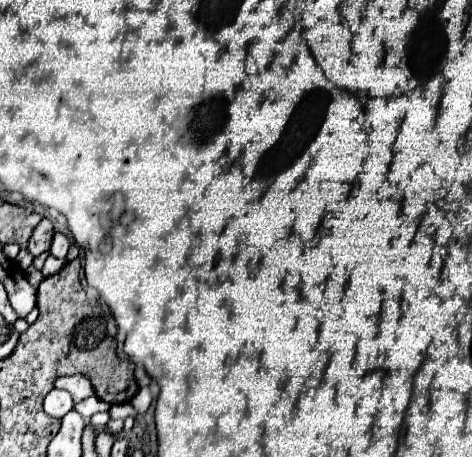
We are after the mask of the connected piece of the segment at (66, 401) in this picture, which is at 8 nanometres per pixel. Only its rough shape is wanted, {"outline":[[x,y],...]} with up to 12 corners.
{"outline":[[67,391],[47,393],[43,409],[47,415],[61,419],[73,409]]}

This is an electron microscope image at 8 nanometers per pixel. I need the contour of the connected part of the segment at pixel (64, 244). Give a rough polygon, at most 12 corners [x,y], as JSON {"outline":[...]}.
{"outline":[[55,231],[51,255],[65,259],[69,245],[63,233]]}

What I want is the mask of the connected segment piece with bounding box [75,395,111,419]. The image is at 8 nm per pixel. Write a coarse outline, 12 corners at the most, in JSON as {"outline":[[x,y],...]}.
{"outline":[[97,395],[75,403],[75,411],[89,419],[93,413],[107,411],[111,405]]}

